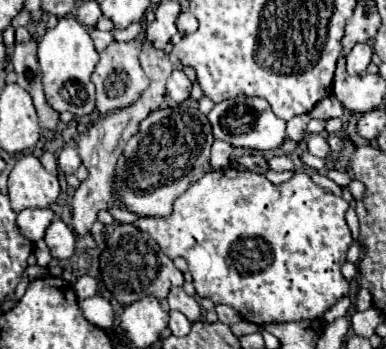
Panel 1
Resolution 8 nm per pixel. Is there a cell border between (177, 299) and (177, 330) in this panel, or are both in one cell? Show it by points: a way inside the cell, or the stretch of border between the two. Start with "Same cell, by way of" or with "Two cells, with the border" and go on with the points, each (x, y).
Two cells, with the border (168, 310), (177, 310), (178, 312), (182, 312), (182, 314), (184, 314), (184, 316), (186, 316), (186, 318), (188, 318), (188, 320), (192, 323)

